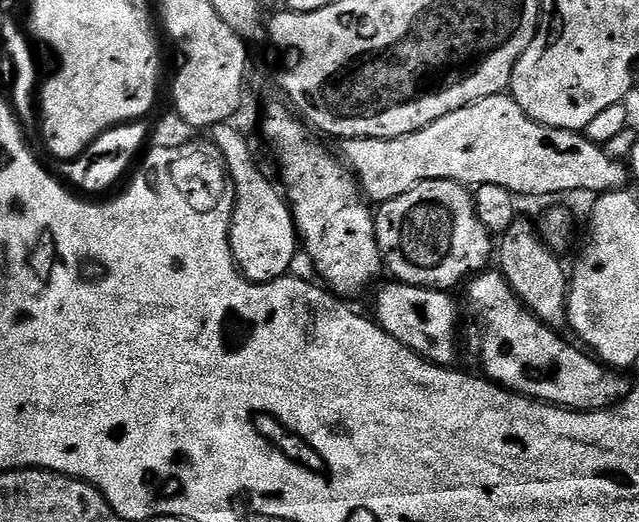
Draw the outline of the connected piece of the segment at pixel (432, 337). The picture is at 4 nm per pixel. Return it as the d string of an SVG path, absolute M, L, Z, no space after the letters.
M388 281L376 295L371 314L383 331L415 355L421 355L438 367L448 367L456 359L458 351L458 327L456 331L456 303L449 292L431 287L412 287L408 283Z

